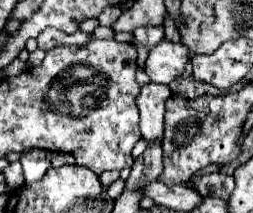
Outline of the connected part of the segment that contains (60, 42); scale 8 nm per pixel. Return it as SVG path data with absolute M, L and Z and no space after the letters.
M47 28L43 34L39 34L37 38L39 50L51 50L55 46L71 46L71 44L79 44L79 36L77 34L65 34L53 28Z

